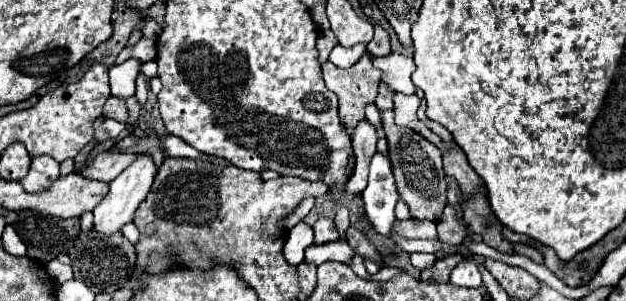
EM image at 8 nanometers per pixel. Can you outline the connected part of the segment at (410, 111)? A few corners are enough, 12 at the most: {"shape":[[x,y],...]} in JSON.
{"shape":[[395,93],[395,123],[409,127],[427,141],[445,145],[417,119],[419,97]]}

